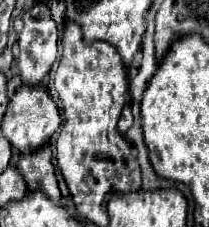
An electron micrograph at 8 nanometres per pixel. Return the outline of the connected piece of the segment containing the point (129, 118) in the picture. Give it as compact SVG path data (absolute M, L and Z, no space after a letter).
M125 104L125 106L123 106L123 112L121 112L121 118L119 118L117 128L119 128L119 132L121 132L121 134L125 134L125 132L131 128L131 124L133 124L133 114L131 114L129 104Z

